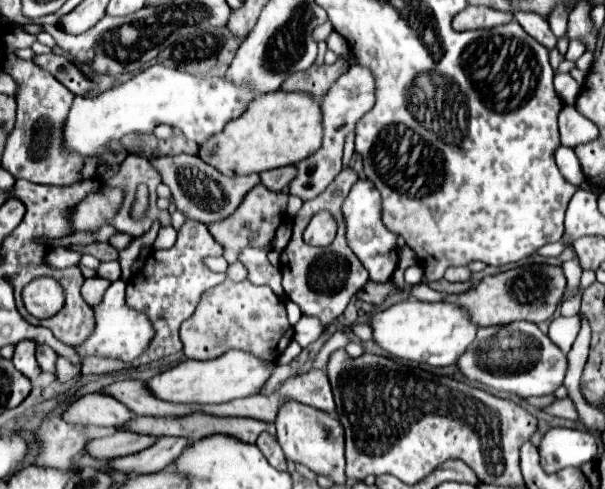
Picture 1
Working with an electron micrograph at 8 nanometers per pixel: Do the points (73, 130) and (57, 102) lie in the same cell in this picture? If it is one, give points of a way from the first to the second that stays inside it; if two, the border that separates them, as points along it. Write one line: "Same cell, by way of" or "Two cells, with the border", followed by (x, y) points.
Two cells, with the border (75, 95), (67, 122), (64, 124), (64, 146), (68, 150), (75, 150), (84, 156), (99, 155)

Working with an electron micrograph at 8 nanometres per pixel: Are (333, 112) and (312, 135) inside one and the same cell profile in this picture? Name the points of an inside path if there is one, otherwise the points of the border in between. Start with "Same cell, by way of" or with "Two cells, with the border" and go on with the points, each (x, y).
Two cells, with the border (295, 165), (295, 163), (301, 162), (304, 158), (308, 158), (309, 155), (315, 154), (322, 147), (324, 129), (321, 117), (321, 101)

